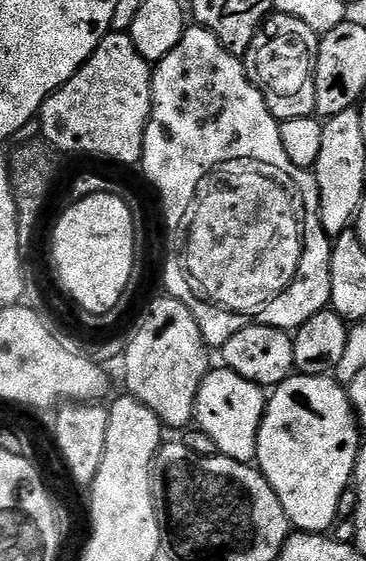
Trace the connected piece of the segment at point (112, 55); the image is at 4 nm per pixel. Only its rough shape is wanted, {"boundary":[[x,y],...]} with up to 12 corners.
{"boundary":[[107,34],[43,102],[59,153],[138,164],[152,64]]}

